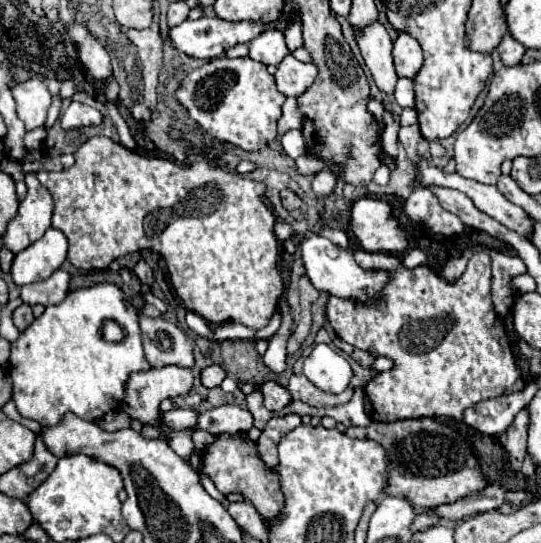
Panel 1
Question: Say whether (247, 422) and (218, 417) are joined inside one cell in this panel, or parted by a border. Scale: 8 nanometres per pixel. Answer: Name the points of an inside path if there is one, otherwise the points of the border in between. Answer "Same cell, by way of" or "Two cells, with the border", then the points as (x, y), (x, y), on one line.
Same cell, by way of (232, 422)

